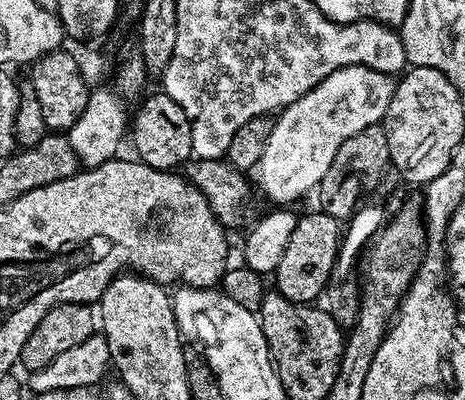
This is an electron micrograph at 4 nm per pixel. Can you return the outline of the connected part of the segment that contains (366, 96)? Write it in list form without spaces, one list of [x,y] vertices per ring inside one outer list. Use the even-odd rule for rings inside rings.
[[[340,66],[334,72],[330,72],[330,76],[313,86],[310,92],[306,92],[306,96],[294,100],[294,104],[279,111],[254,171],[261,192],[270,201],[276,202],[272,204],[292,204],[288,202],[298,201],[303,194],[308,194],[311,190],[313,193],[326,176],[330,164],[334,164],[338,148],[342,148],[342,144],[346,144],[350,136],[358,136],[362,128],[383,123],[384,113],[390,108],[390,100],[395,91],[396,82],[393,75],[383,74],[369,66]]]

